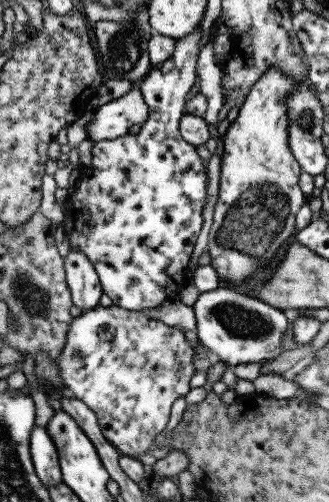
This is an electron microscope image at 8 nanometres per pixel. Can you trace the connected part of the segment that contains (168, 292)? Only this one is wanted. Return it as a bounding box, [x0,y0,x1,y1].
[61,25,208,312]

